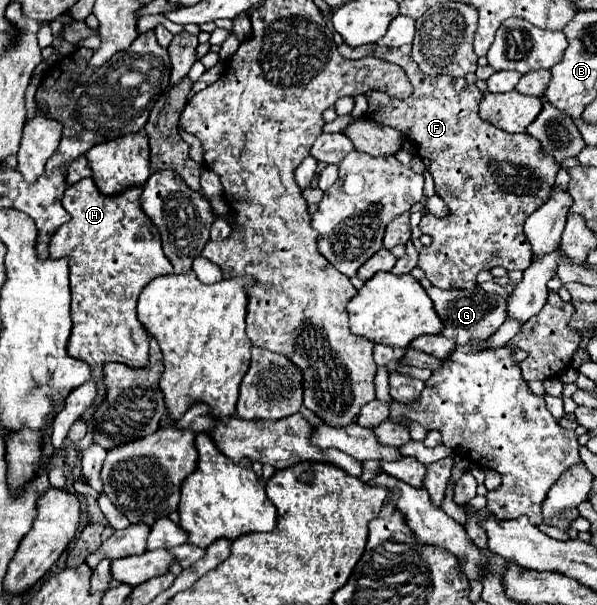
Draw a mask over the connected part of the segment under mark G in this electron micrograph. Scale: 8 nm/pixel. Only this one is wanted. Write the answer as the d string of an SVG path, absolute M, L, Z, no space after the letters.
M430 287L428 297L432 299L434 309L444 323L442 335L446 335L448 339L454 339L456 345L472 341L472 339L488 339L508 317L506 301L498 295L494 295L494 293L486 293L480 287L474 287L474 289L438 289L438 287Z

